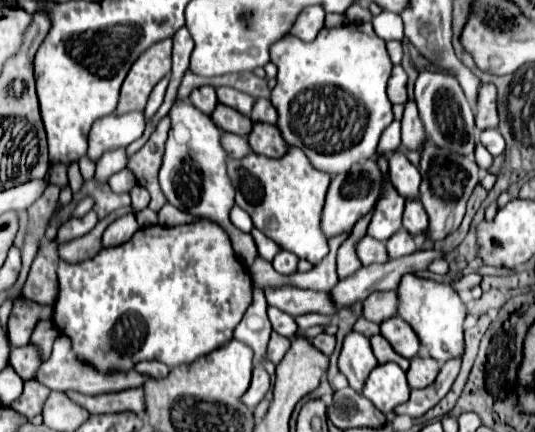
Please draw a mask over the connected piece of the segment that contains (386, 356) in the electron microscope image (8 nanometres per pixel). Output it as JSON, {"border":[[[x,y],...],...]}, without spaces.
{"border":[[[381,334],[371,338],[371,348],[373,348],[373,354],[375,354],[375,358],[379,360],[379,364],[395,362],[395,364],[399,364],[403,370],[409,368],[409,360],[403,358],[403,356],[399,356],[399,354],[391,348],[391,344],[389,344]]]}

